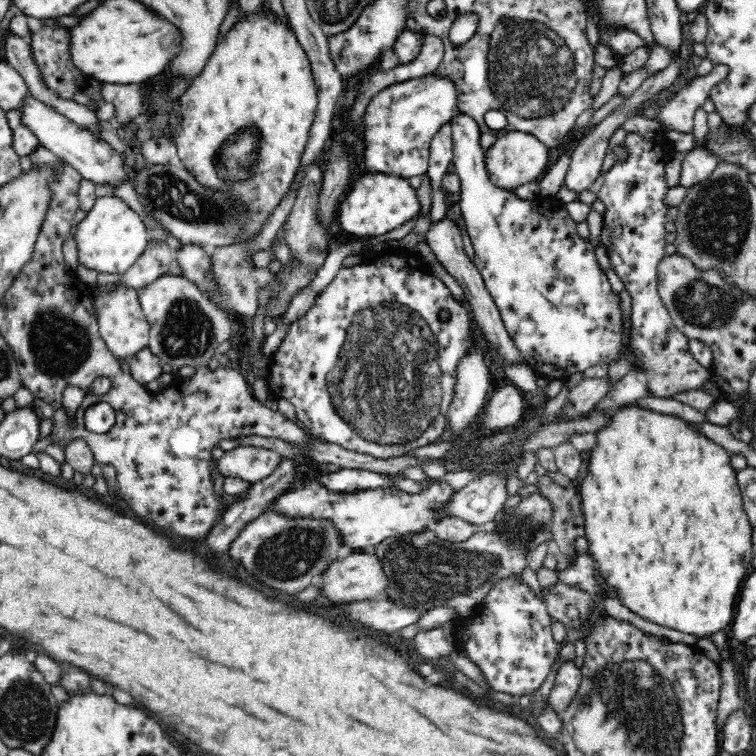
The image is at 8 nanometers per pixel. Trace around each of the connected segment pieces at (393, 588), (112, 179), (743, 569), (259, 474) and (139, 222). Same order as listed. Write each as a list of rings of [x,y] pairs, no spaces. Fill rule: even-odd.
[[[536,492],[522,498],[513,509],[503,510],[489,526],[480,528],[468,540],[448,542],[435,534],[434,528],[422,532],[390,536],[371,551],[380,559],[386,574],[384,597],[396,605],[424,614],[448,605],[465,618],[474,612],[488,590],[504,576],[521,574],[528,565],[529,542],[536,534],[550,532],[552,504]],[[508,527],[508,530],[505,528]],[[493,528],[493,530],[492,530]]]
[[[31,92],[24,94],[24,98],[16,106],[16,111],[20,113],[20,124],[28,127],[28,131],[32,131],[40,146],[73,166],[86,180],[104,184],[104,186],[114,186],[122,180],[128,180],[130,172],[124,167],[122,154],[118,154],[110,147],[110,144],[99,140],[88,129],[72,122],[54,110],[54,107],[48,106],[44,101],[36,98]]]
[[[624,408],[624,410],[614,412],[614,420],[606,425],[605,429],[597,432],[596,436],[595,449],[590,452],[588,476],[582,480],[578,493],[584,517],[584,537],[588,544],[585,554],[594,559],[594,565],[598,567],[598,576],[601,577],[602,584],[605,584],[607,588],[614,588],[616,598],[622,605],[650,623],[691,634],[696,639],[709,638],[720,631],[728,636],[731,625],[734,624],[734,618],[736,618],[735,606],[738,594],[743,586],[742,582],[752,570],[751,564],[754,557],[751,541],[753,530],[742,506],[742,493],[737,484],[737,473],[730,465],[732,454],[714,441],[700,435],[692,425],[676,416],[655,414],[648,410],[639,410],[639,408]]]
[[[234,447],[232,450],[224,452],[223,456],[215,464],[215,467],[211,468],[211,480],[214,484],[217,475],[221,475],[224,478],[238,476],[252,485],[264,478],[270,477],[270,474],[283,461],[282,457],[278,452],[262,447]]]
[[[114,195],[97,197],[94,206],[77,224],[73,239],[78,266],[108,274],[124,274],[144,252],[148,242],[145,221],[132,207]]]

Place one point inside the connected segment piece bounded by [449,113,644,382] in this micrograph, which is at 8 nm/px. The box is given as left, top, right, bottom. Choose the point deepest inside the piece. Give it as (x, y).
(555, 300)

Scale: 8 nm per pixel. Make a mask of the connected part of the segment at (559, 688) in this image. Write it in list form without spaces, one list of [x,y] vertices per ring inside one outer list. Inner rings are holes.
[[[574,660],[564,661],[554,681],[554,687],[549,695],[549,706],[558,714],[570,704],[576,696],[580,686],[582,673],[580,667],[574,663]]]

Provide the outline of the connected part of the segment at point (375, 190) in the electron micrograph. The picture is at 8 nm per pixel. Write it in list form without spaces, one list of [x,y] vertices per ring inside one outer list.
[[[364,172],[341,200],[337,220],[346,232],[361,238],[369,238],[389,233],[405,222],[415,220],[419,212],[420,201],[416,188],[410,185],[408,179],[389,174]]]

